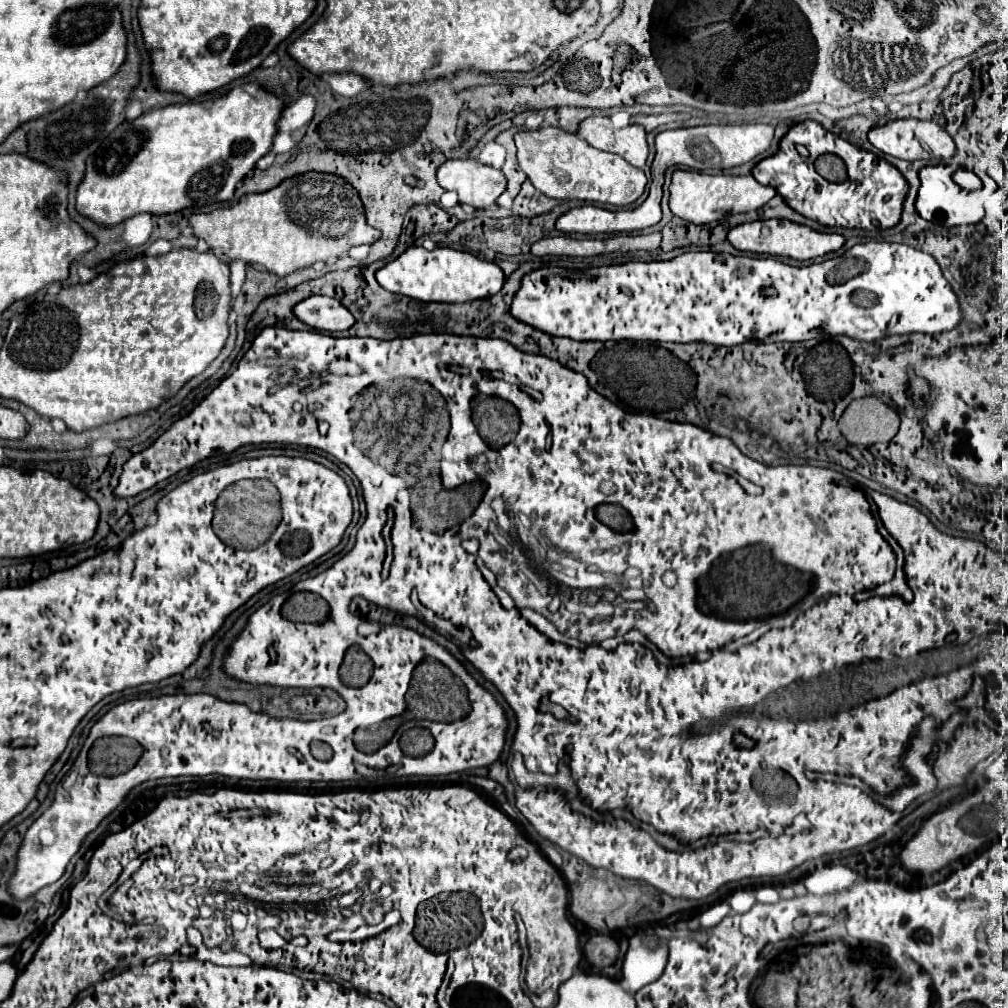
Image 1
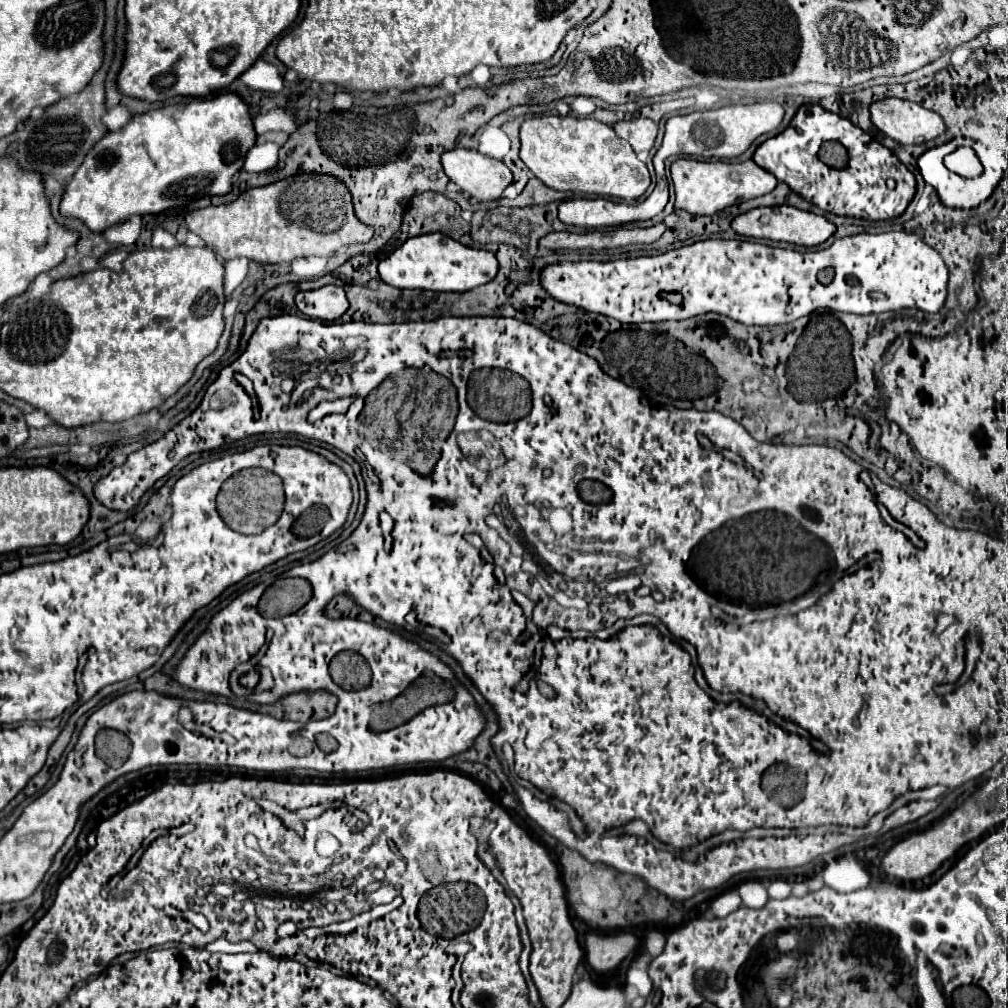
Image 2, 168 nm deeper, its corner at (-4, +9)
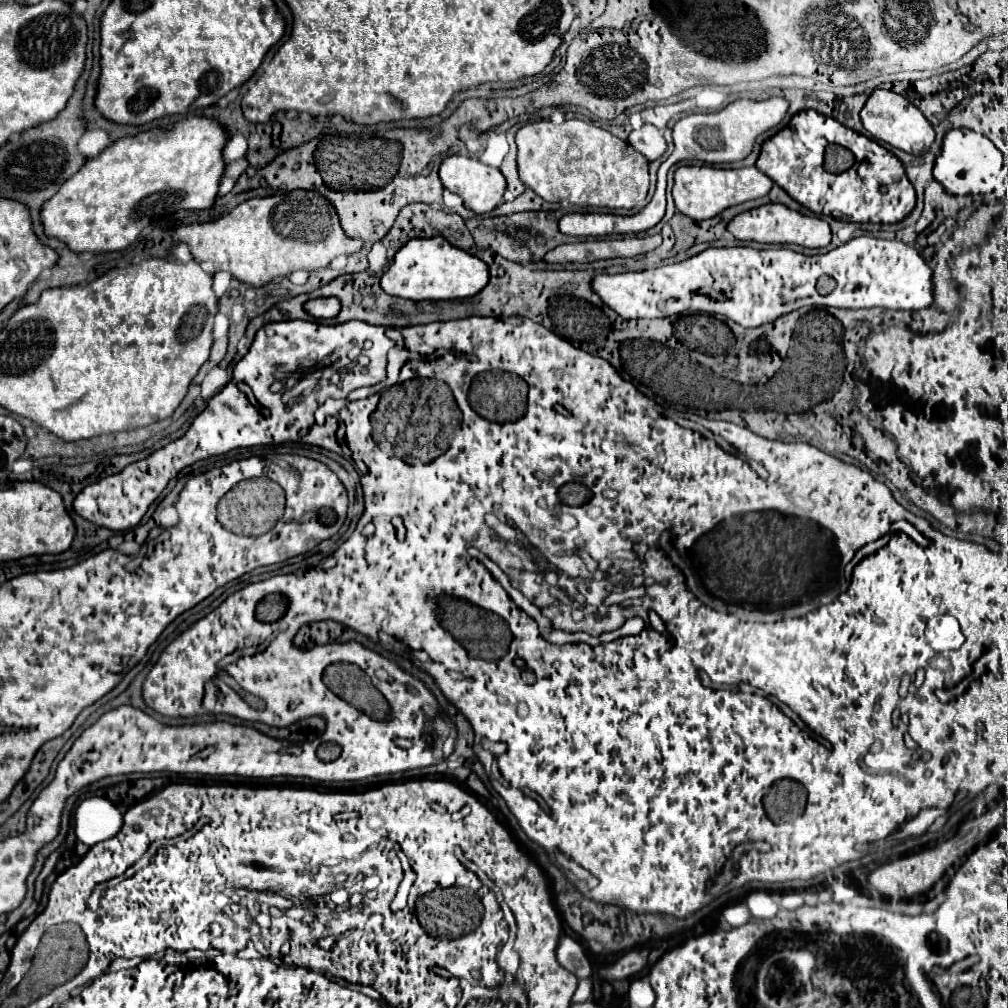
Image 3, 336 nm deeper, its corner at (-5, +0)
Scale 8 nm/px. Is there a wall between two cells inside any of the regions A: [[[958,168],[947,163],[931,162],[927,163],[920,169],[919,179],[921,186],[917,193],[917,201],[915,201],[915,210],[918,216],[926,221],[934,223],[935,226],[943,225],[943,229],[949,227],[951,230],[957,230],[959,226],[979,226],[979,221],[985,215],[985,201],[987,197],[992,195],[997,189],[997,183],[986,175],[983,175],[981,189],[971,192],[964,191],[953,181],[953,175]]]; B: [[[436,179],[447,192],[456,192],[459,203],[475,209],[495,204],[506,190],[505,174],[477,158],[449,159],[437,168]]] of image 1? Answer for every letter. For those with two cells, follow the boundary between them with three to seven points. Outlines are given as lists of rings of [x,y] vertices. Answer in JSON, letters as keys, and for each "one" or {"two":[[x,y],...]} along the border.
{"A":"one","B":"one"}

